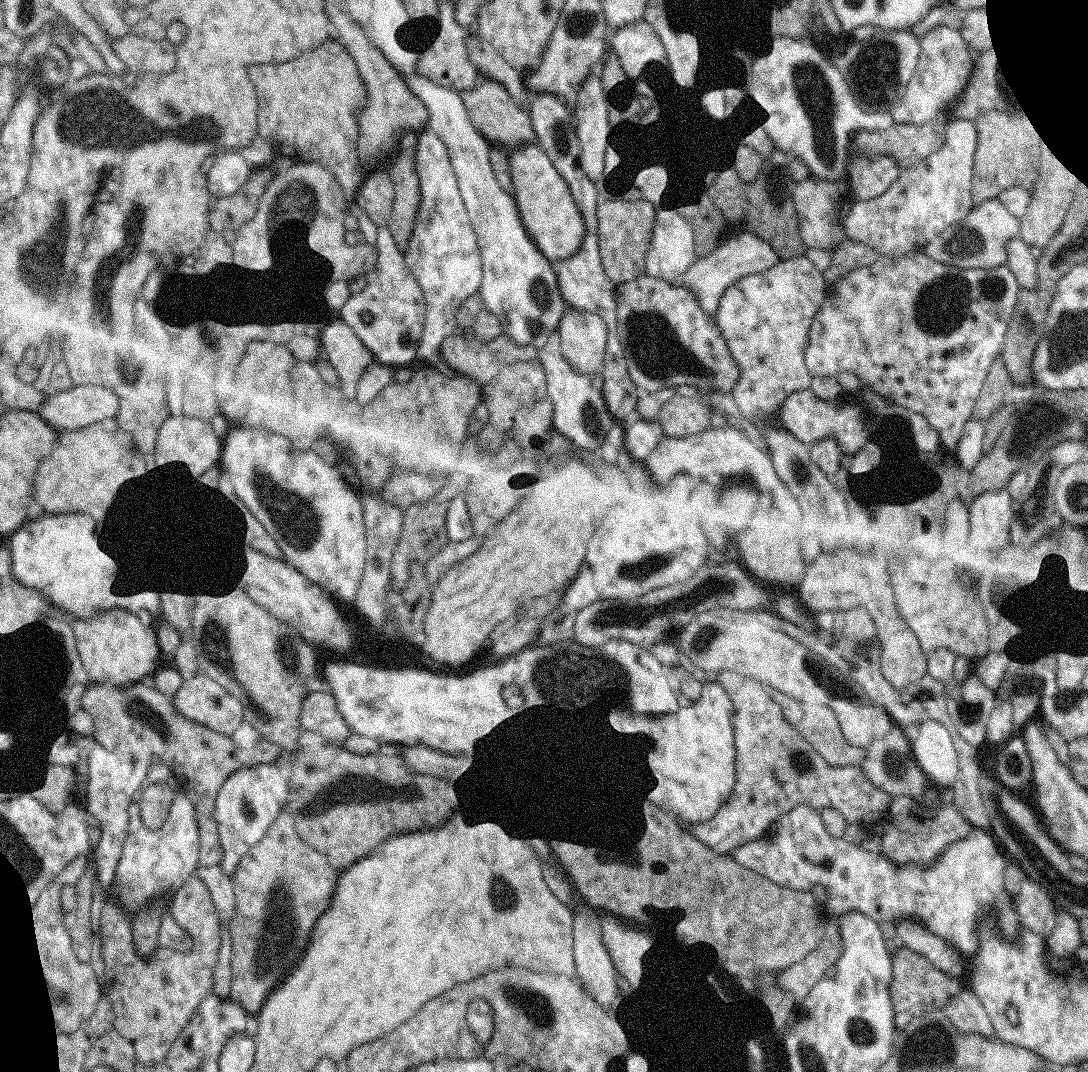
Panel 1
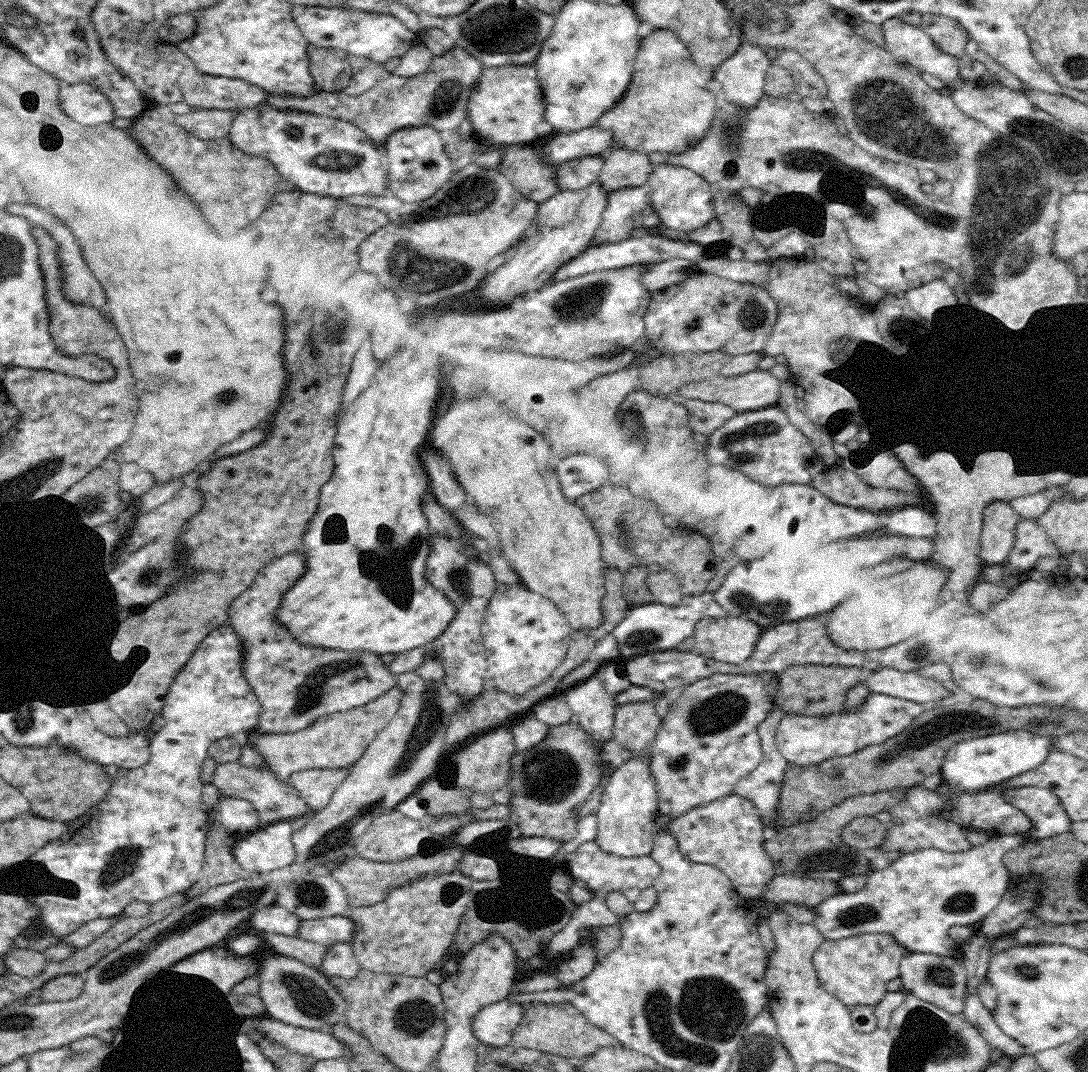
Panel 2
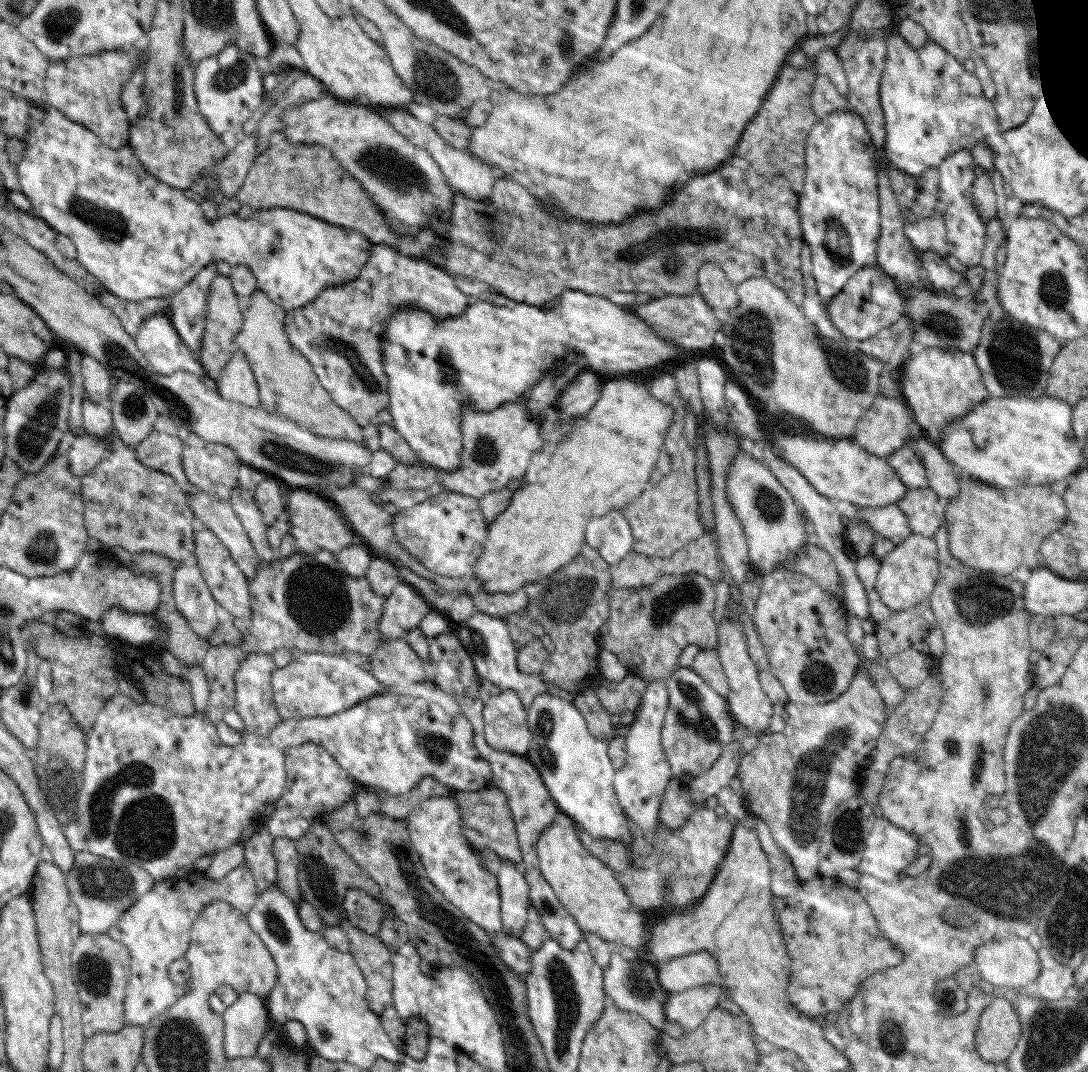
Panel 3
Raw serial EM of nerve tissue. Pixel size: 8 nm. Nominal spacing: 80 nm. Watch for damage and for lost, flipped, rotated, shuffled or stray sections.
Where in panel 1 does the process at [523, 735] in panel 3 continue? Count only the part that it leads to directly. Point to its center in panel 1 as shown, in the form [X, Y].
[584, 335]

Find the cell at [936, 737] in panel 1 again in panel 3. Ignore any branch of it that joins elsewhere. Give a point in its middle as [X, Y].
[157, 339]

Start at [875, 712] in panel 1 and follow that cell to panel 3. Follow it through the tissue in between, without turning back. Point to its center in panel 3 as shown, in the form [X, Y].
[237, 384]

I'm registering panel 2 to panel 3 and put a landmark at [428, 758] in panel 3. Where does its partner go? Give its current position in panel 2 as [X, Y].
[731, 720]

